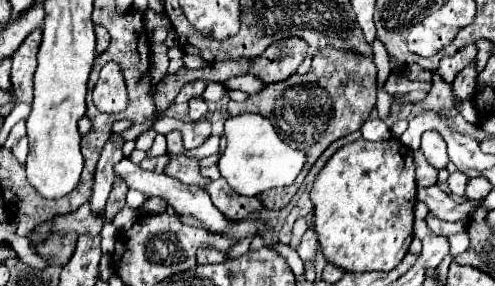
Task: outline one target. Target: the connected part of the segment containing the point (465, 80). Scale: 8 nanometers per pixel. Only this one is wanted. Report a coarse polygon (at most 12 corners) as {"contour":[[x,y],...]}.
{"contour":[[475,63],[451,85],[457,103],[475,97]]}

